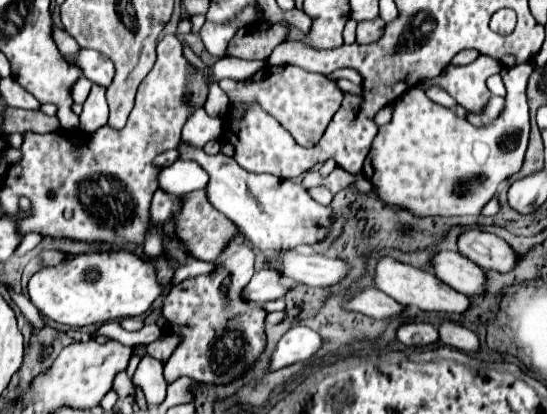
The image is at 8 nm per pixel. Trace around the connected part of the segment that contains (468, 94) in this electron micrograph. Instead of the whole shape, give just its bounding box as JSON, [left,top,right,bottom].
[418,55,502,113]

